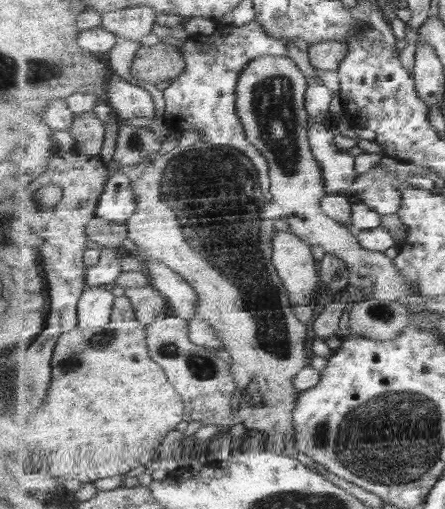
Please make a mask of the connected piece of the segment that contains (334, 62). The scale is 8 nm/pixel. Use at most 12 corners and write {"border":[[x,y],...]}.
{"border":[[339,40],[313,44],[307,52],[315,70],[338,72],[349,55]]}

